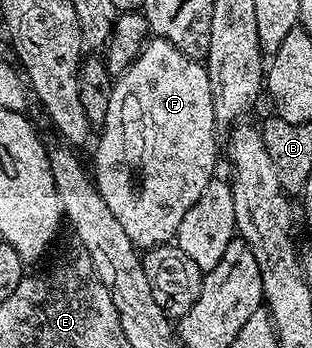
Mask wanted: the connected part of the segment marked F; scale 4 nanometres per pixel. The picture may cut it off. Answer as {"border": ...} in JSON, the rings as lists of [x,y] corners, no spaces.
{"border":[[[154,37],[146,43],[142,51],[132,61],[132,65],[128,70],[117,76],[115,83],[118,84],[109,88],[108,117],[102,128],[100,128],[102,140],[99,141],[98,152],[94,155],[92,177],[104,203],[112,211],[112,216],[116,217],[116,220],[123,226],[125,233],[127,233],[135,247],[138,249],[161,247],[169,244],[177,236],[180,221],[184,221],[184,213],[188,213],[188,209],[192,209],[192,205],[196,205],[200,193],[204,193],[204,189],[216,175],[214,166],[218,163],[218,155],[220,159],[220,139],[218,143],[217,129],[219,130],[219,128],[216,126],[214,117],[214,98],[210,88],[210,78],[205,66],[199,60],[192,59],[180,49],[176,49],[167,39]]]}

